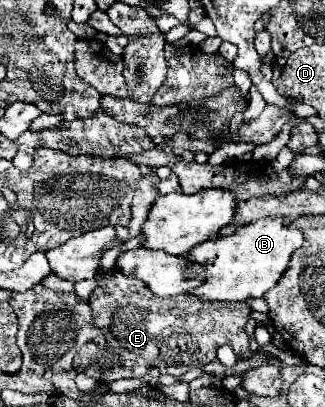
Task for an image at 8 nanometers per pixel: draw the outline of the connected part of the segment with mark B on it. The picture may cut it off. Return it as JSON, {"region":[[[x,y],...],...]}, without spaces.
{"region":[[[262,218],[240,226],[234,234],[218,240],[208,240],[188,252],[190,260],[206,264],[206,282],[192,292],[202,300],[246,302],[248,298],[262,298],[282,278],[292,254],[304,244],[304,234],[290,228],[282,218]]]}

